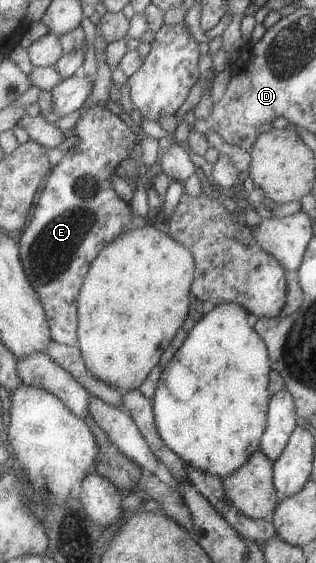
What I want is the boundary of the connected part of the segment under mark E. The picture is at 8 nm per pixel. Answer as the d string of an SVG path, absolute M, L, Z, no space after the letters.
M95 52L95 61L98 65L97 73L92 77L92 88L89 92L88 98L84 103L84 110L79 114L77 121L74 123L74 126L71 129L72 135L77 137L78 141L72 148L64 151L64 154L61 156L61 159L51 167L49 176L47 177L47 181L45 181L45 187L41 191L39 195L39 199L37 199L37 204L35 205L35 209L33 209L33 215L31 215L31 220L29 224L25 227L24 231L21 233L18 242L18 256L20 257L20 262L24 271L24 274L27 276L27 281L31 284L31 287L34 289L35 293L39 296L41 305L44 309L44 314L47 318L47 323L49 326L51 340L54 342L65 344L71 347L75 347L78 345L78 339L76 336L76 327L78 324L78 315L77 315L77 296L85 279L87 270L91 265L91 262L95 259L95 256L99 253L100 249L103 249L104 245L110 244L112 239L118 238L123 232L129 231L131 229L131 221L132 219L132 211L128 206L128 202L117 196L117 193L113 190L111 186L111 176L114 174L115 167L117 164L127 157L134 155L136 151L137 142L135 141L134 127L127 121L126 118L117 117L111 111L107 110L105 103L109 101L109 91L111 91L111 87L113 87L113 80L111 77L111 72L109 71L109 67L105 62L105 56L103 54L97 54Z

